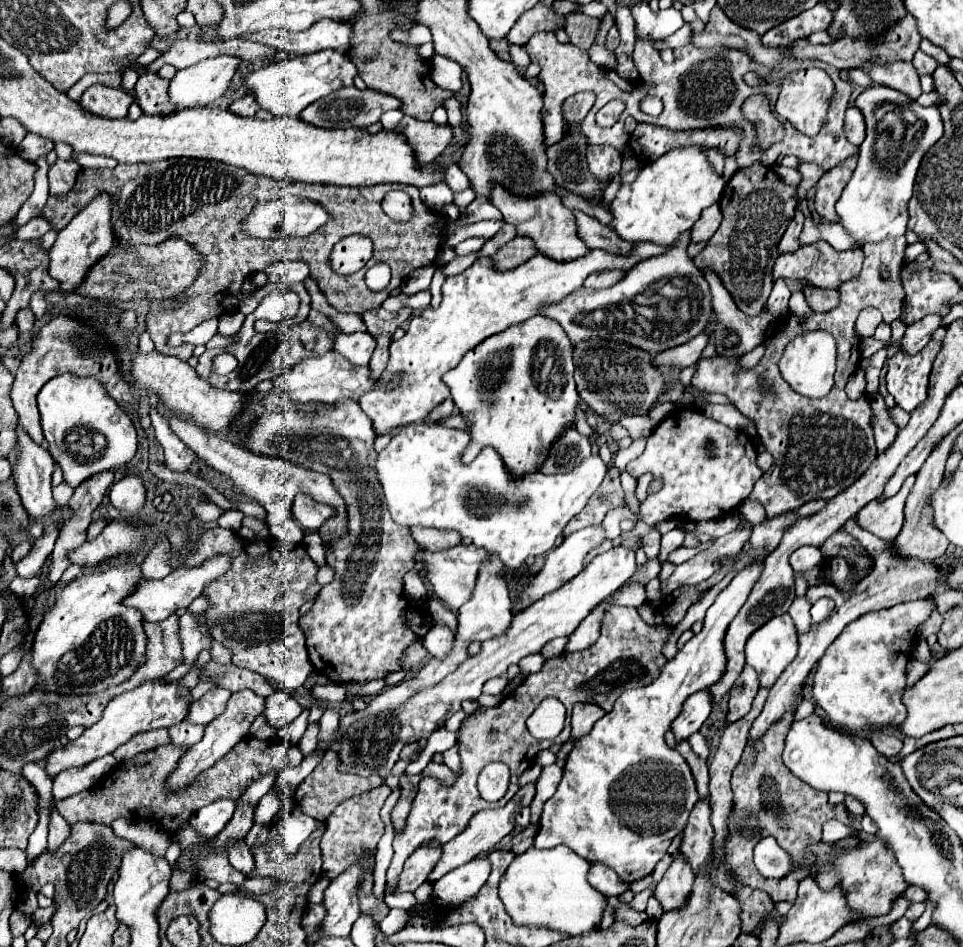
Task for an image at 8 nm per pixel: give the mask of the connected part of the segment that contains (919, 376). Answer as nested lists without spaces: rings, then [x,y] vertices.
[[[931,340],[915,356],[897,352],[889,360],[887,392],[895,398],[895,404],[905,412],[913,412],[927,398],[929,372],[939,350],[941,342]]]

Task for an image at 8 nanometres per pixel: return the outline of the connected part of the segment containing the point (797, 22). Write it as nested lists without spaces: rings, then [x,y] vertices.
[[[817,4],[815,8],[805,10],[803,14],[765,32],[761,36],[761,42],[775,48],[789,48],[793,42],[803,40],[817,30],[827,30],[827,26],[831,24],[831,16],[833,12],[825,4]]]

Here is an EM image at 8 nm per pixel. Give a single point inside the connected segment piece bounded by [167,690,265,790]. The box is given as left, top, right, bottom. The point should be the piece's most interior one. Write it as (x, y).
(225, 731)

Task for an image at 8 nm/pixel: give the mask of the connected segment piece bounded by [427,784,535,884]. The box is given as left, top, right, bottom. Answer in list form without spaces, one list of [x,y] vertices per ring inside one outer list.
[[[527,784],[527,786],[523,786],[523,788],[507,802],[507,806],[497,808],[497,810],[481,810],[479,814],[475,814],[475,816],[471,818],[467,830],[463,830],[463,832],[461,832],[459,836],[455,836],[451,842],[443,844],[443,854],[441,854],[441,858],[439,858],[439,862],[437,862],[437,866],[435,866],[435,870],[429,874],[427,882],[435,884],[435,882],[437,882],[441,876],[445,876],[447,872],[451,872],[451,870],[455,870],[455,868],[467,864],[469,860],[473,860],[473,858],[477,858],[477,856],[489,852],[489,850],[493,850],[493,846],[495,846],[501,838],[505,838],[507,834],[511,834],[515,812],[519,812],[519,810],[525,808],[525,806],[529,806],[531,800],[533,800],[533,794],[535,794],[535,784]]]

